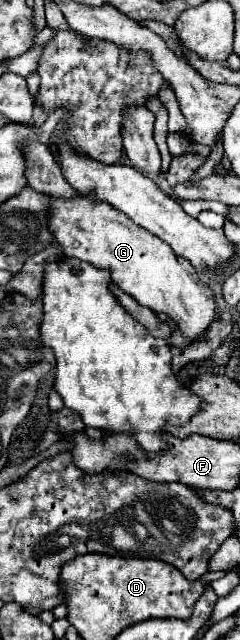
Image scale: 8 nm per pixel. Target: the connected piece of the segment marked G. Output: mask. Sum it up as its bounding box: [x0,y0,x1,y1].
[50,195,216,339]

